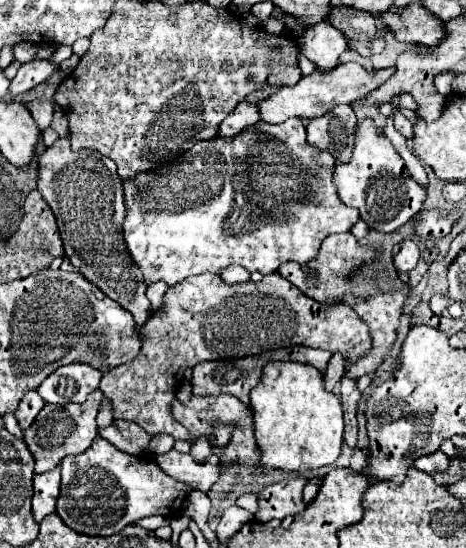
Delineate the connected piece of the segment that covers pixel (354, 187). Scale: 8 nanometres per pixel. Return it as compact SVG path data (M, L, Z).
M363 120L357 128L357 144L353 148L353 158L349 164L337 164L333 174L337 194L339 198L351 206L357 208L361 214L361 220L373 230L379 232L393 232L399 226L403 226L407 220L411 220L425 202L425 188L419 186L411 176L409 170L403 164L403 158L395 152L393 144L375 132L375 126L371 120Z

